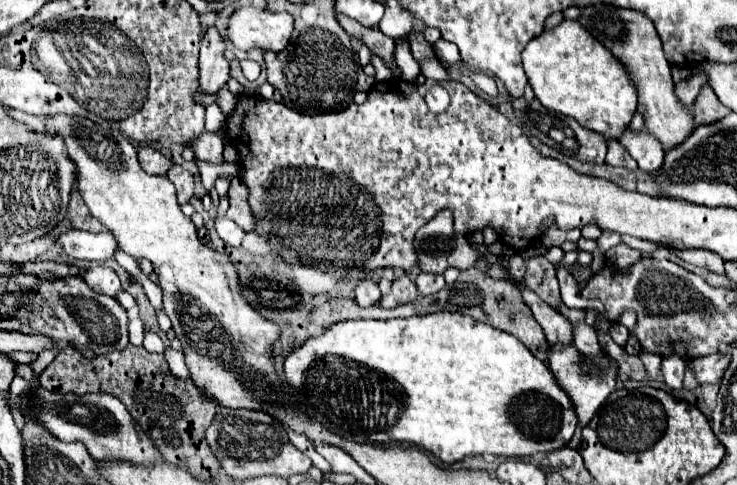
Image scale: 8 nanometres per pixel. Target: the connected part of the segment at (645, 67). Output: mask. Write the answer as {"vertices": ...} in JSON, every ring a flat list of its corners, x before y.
{"vertices":[[600,4,600,6,582,8,582,16,578,18,578,22,582,26,586,26,588,32,600,44,604,44,618,58,618,62,622,62,622,66,628,70,628,76,638,90,636,112,642,114,646,130,654,138,660,140,660,144,666,152,670,148,676,148,678,144,682,144,682,140,686,140,694,132,696,124,694,124,690,110,676,98,674,82,670,76,670,64,662,52,662,44,656,34,656,28,648,20,648,16,644,16,642,12,622,10,616,6]]}

